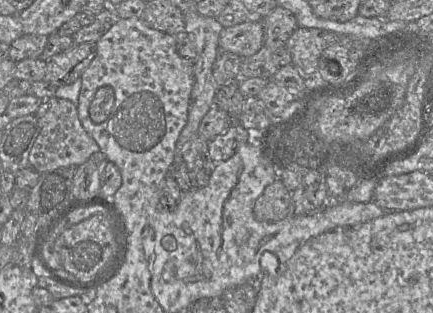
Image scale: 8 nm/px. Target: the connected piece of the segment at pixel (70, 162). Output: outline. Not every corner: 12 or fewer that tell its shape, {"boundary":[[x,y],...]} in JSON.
{"boundary":[[56,96],[35,115],[29,166],[44,173],[78,167],[98,144],[77,106]]}

